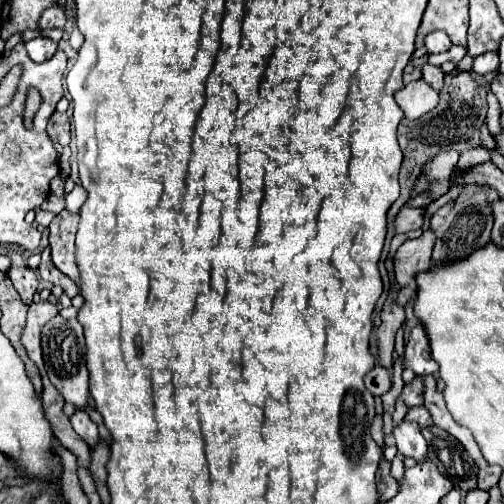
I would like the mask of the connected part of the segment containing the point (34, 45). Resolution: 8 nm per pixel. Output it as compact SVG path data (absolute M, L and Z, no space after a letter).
M39 36L35 40L29 40L25 46L27 46L29 58L33 62L45 62L57 52L57 44L53 40L49 40L49 38L43 38L43 36Z

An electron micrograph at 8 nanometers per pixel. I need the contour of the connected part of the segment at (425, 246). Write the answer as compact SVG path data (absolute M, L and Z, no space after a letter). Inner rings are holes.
M425 230L419 238L407 240L399 246L395 252L395 276L397 282L401 284L399 292L399 304L405 306L417 296L417 282L415 276L417 272L427 272L431 268L431 250L435 244L435 234L431 230Z

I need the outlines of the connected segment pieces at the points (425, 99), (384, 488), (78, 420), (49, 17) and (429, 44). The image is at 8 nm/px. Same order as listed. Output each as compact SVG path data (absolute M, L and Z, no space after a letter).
M417 80L417 82L405 84L395 94L395 100L399 108L405 112L407 120L417 120L437 106L439 94L425 80Z
M381 460L379 464L379 492L381 500L391 500L399 492L399 482L391 476L391 462Z
M77 410L77 412L71 416L71 426L73 426L73 430L75 430L89 446L95 444L95 440L99 440L97 424L87 416L87 412Z
M51 6L51 8L47 8L47 10L41 14L41 18L39 18L39 28L41 28L41 30L45 30L45 28L63 28L65 22L67 22L67 18L65 18L63 10L61 10L59 6Z
M431 32L427 38L425 38L425 48L429 52L447 52L451 48L451 40L445 32Z

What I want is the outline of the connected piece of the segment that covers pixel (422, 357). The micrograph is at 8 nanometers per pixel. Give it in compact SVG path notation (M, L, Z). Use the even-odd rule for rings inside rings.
M417 324L409 334L409 342L405 350L405 366L411 368L419 376L433 374L439 370L439 364L431 358L429 338L423 324Z

